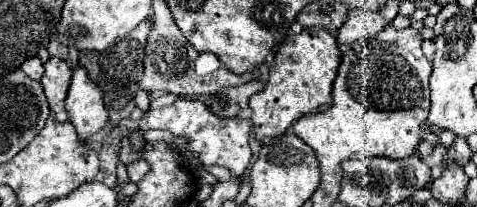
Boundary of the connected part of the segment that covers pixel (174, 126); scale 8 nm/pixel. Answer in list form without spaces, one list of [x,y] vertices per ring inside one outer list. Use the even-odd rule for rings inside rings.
[[[182,97],[176,99],[172,105],[160,107],[160,109],[150,109],[144,113],[144,117],[138,121],[138,127],[144,129],[168,129],[174,135],[180,137],[188,137],[188,147],[180,149],[176,145],[172,145],[176,151],[184,153],[184,151],[194,151],[196,155],[200,155],[202,163],[206,165],[222,165],[228,167],[232,171],[232,175],[242,177],[244,169],[248,167],[248,161],[252,157],[252,151],[248,147],[248,135],[250,135],[250,121],[240,119],[240,117],[232,117],[232,119],[222,119],[216,117],[214,113],[210,113],[206,109],[206,105],[198,99],[190,99],[190,97]]]

